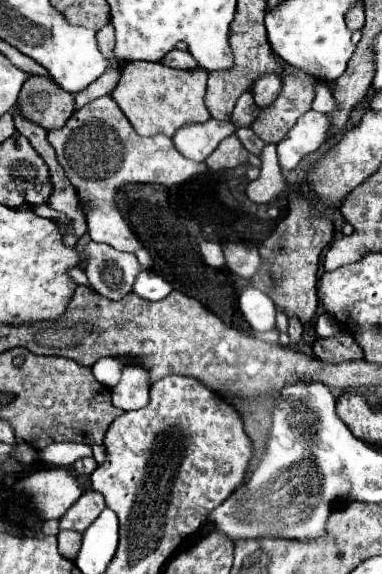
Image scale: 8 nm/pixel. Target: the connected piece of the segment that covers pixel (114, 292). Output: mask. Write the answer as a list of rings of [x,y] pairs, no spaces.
[[[89,242],[83,248],[83,270],[93,290],[105,298],[117,300],[131,292],[133,278],[143,268],[131,252],[119,252],[107,244]]]

